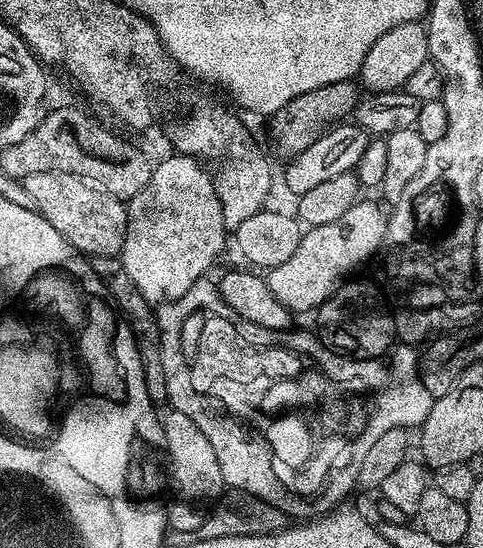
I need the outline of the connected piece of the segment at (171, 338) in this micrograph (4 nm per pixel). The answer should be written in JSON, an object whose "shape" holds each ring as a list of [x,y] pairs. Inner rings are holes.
{"shape":[[[189,297],[189,303],[177,299],[160,304],[157,309],[159,318],[159,350],[161,351],[161,367],[165,371],[165,391],[167,392],[167,400],[170,408],[174,412],[181,415],[189,415],[189,419],[193,419],[193,423],[197,423],[197,427],[201,427],[201,431],[205,431],[205,439],[209,439],[209,443],[213,443],[213,451],[217,451],[217,463],[221,467],[221,475],[223,476],[224,486],[230,487],[232,490],[247,493],[250,496],[256,496],[257,499],[264,500],[265,503],[271,503],[275,507],[279,507],[281,511],[287,514],[291,519],[305,519],[305,511],[309,511],[309,507],[305,503],[299,503],[295,499],[289,499],[287,495],[283,497],[281,489],[277,487],[271,471],[269,471],[269,461],[267,461],[267,453],[261,445],[243,445],[243,449],[229,449],[229,439],[231,439],[231,429],[221,429],[221,421],[205,419],[205,415],[199,415],[201,403],[197,401],[197,397],[193,395],[191,387],[189,387],[189,379],[187,373],[181,369],[181,349],[179,349],[179,327],[181,321],[185,319],[185,313],[189,309],[193,309],[197,303],[193,303],[193,297]]]}

